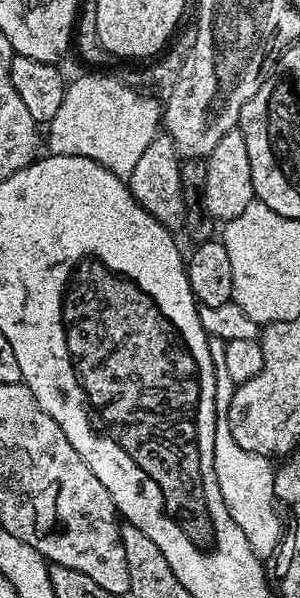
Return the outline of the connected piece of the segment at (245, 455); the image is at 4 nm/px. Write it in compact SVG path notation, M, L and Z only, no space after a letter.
M218 373L215 380L215 476L219 480L219 492L223 492L223 504L227 504L231 520L239 526L243 536L247 536L247 544L251 544L254 554L262 560L269 560L276 555L283 533L283 518L273 497L275 466L263 455L239 448L235 440L233 426L229 422L229 409L237 387L229 375Z

